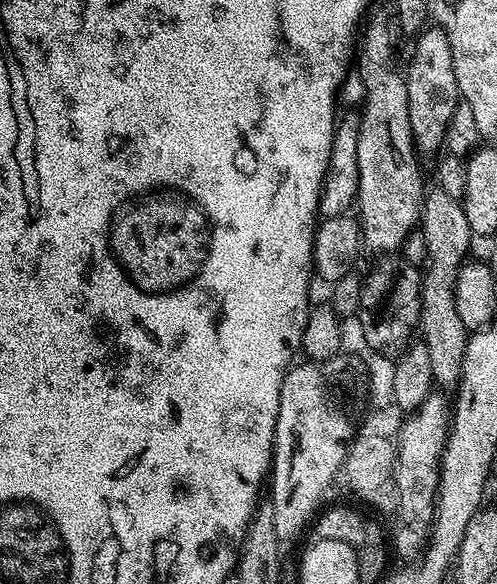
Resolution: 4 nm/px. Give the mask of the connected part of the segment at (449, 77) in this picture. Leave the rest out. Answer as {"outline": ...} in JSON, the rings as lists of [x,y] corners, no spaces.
{"outline":[[[424,28],[414,38],[415,50],[411,62],[405,68],[405,80],[409,91],[409,123],[415,136],[415,147],[420,154],[438,154],[443,149],[445,131],[453,111],[461,103],[457,78],[453,71],[453,51],[450,50],[448,30]]]}

